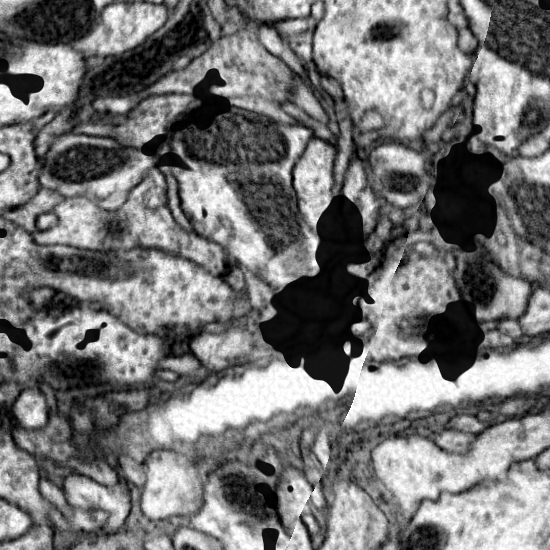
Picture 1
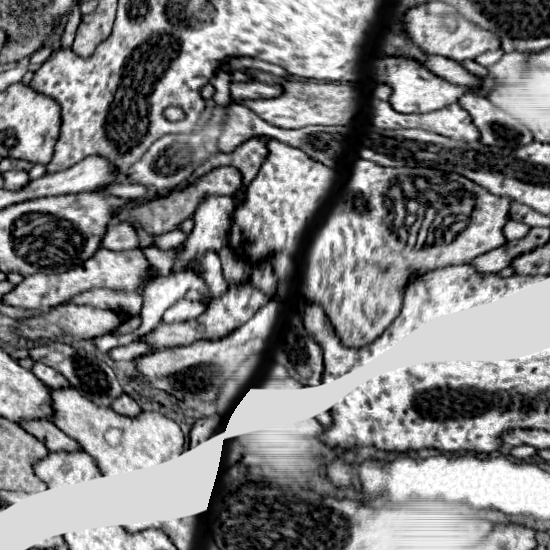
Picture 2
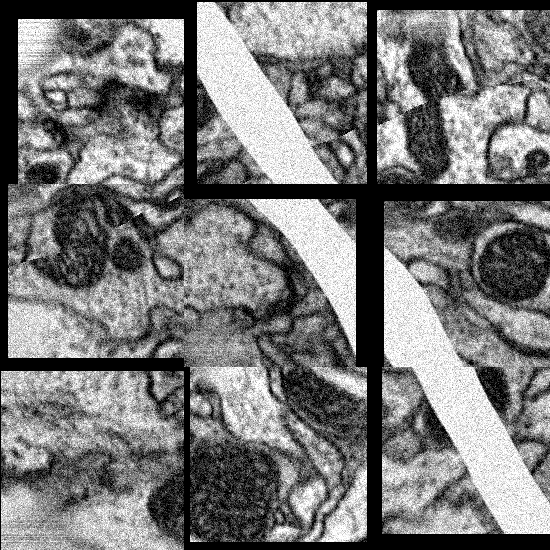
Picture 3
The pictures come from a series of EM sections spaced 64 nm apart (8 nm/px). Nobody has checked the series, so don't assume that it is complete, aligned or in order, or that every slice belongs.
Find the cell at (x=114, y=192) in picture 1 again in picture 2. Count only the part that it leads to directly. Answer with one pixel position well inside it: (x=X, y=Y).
(x=528, y=176)

